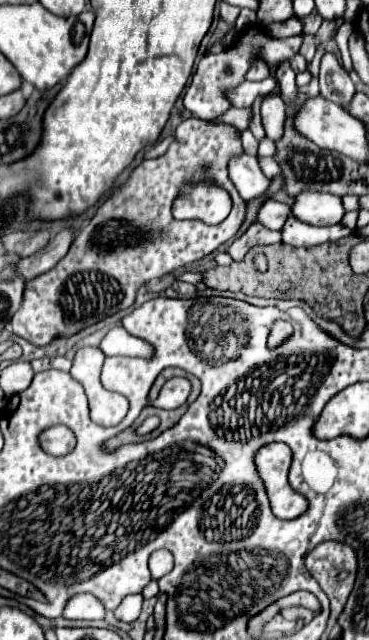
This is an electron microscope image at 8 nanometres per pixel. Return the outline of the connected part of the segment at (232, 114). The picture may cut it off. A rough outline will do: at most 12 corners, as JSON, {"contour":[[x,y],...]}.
{"contour":[[252,107],[231,108],[213,121],[249,128]]}

